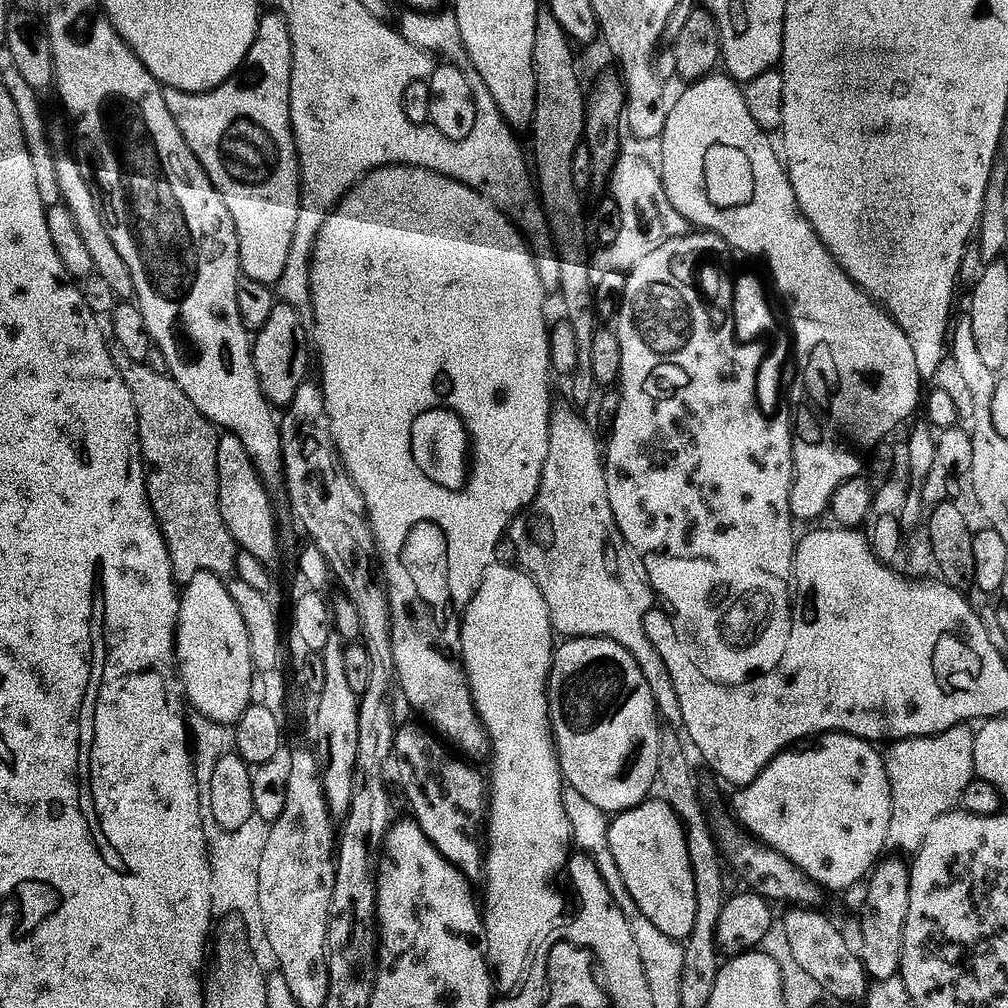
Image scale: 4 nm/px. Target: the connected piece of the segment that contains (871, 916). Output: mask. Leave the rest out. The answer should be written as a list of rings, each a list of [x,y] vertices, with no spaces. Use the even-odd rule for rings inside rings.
[[[884,858],[877,863],[876,867],[872,869],[870,873],[870,879],[867,881],[868,893],[866,894],[866,902],[862,911],[859,913],[860,916],[860,948],[858,944],[858,955],[864,962],[864,969],[868,975],[869,981],[879,982],[881,980],[889,980],[900,974],[900,963],[902,962],[902,954],[904,953],[904,931],[906,930],[906,914],[910,914],[910,878],[912,877],[909,865],[903,864],[900,860],[888,860]]]

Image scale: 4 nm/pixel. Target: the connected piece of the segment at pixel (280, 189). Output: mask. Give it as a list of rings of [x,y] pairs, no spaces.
[[[268,10],[260,17],[254,46],[244,65],[213,92],[164,88],[166,106],[198,158],[210,182],[222,194],[240,239],[243,275],[275,286],[282,278],[300,209],[300,159],[290,118],[290,78],[294,50],[283,14]]]

